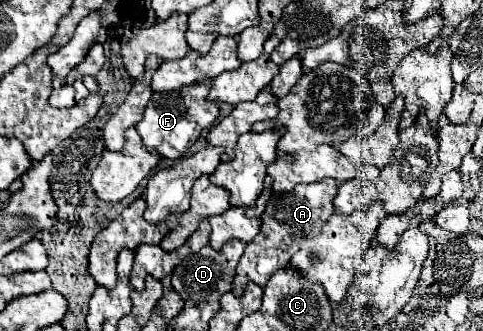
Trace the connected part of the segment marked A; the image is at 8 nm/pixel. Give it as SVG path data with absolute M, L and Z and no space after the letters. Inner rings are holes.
M328 178L328 182L312 182L312 184L298 184L294 188L294 192L290 194L282 194L276 196L278 200L272 200L268 206L264 216L262 216L262 228L260 234L246 246L238 268L236 268L236 276L232 280L232 294L234 296L242 296L244 288L248 282L254 282L258 286L266 286L268 278L286 268L290 258L300 250L300 242L304 238L314 238L320 234L322 226L326 224L326 220L334 214L334 206L332 200L336 196L338 184L336 180Z

